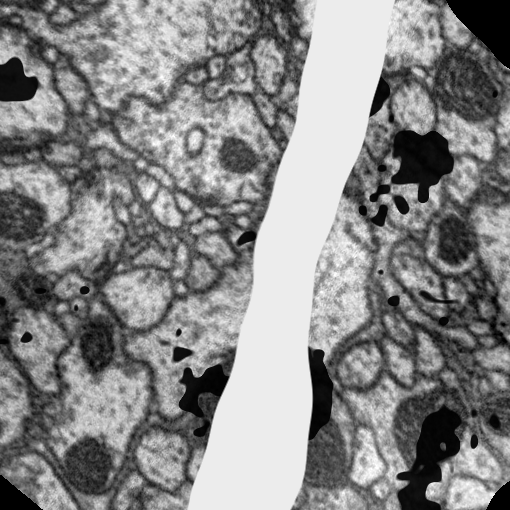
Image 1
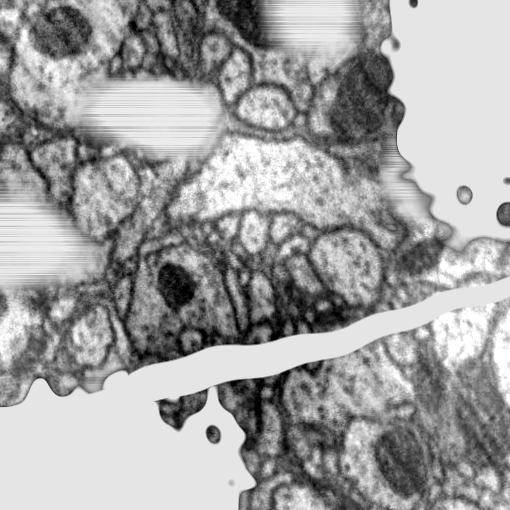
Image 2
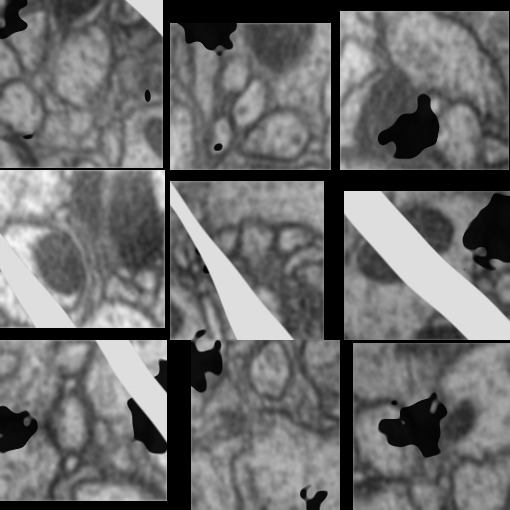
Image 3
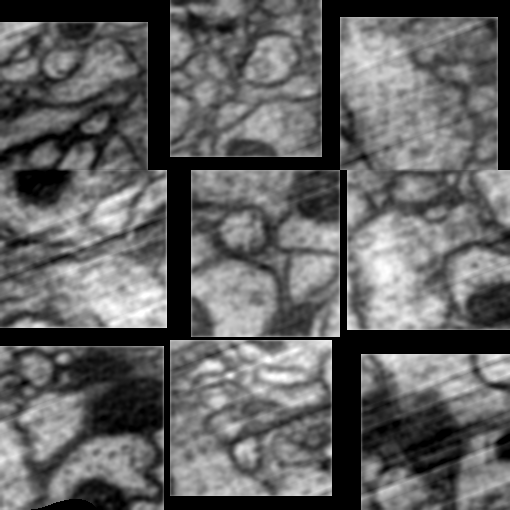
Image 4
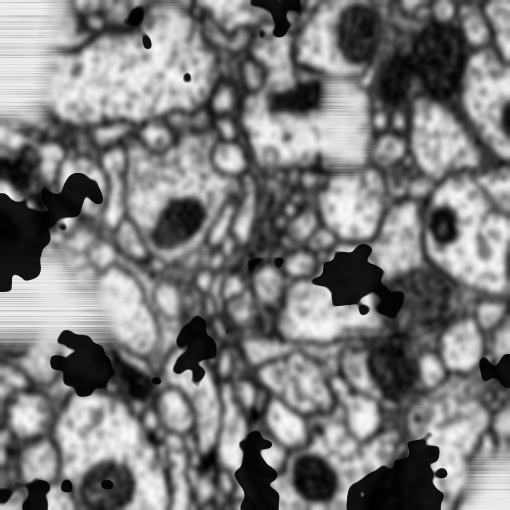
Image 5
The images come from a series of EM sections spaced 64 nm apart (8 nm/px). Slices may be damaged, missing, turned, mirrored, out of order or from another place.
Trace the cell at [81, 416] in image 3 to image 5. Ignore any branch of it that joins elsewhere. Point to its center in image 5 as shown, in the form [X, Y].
[224, 100]

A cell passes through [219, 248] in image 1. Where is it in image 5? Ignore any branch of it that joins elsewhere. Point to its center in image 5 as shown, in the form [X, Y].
[267, 281]

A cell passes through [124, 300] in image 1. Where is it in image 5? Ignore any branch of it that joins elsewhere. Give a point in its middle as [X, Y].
[352, 203]

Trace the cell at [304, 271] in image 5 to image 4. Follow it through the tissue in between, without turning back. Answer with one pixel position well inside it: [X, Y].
[246, 451]

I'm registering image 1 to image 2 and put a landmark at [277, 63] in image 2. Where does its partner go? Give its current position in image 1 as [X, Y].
[386, 407]

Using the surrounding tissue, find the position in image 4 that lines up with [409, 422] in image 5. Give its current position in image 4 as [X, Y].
[117, 257]

